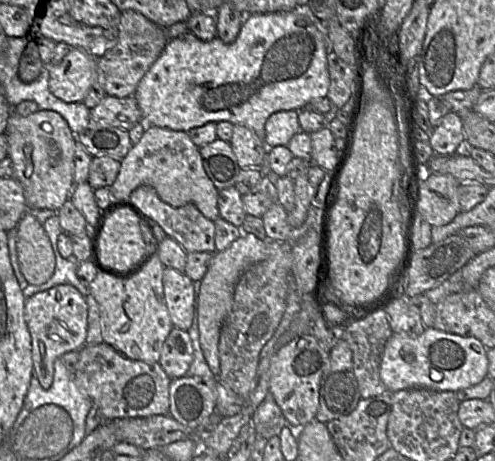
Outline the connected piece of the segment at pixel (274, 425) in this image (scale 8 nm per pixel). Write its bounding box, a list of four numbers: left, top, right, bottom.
[252,392,290,440]

